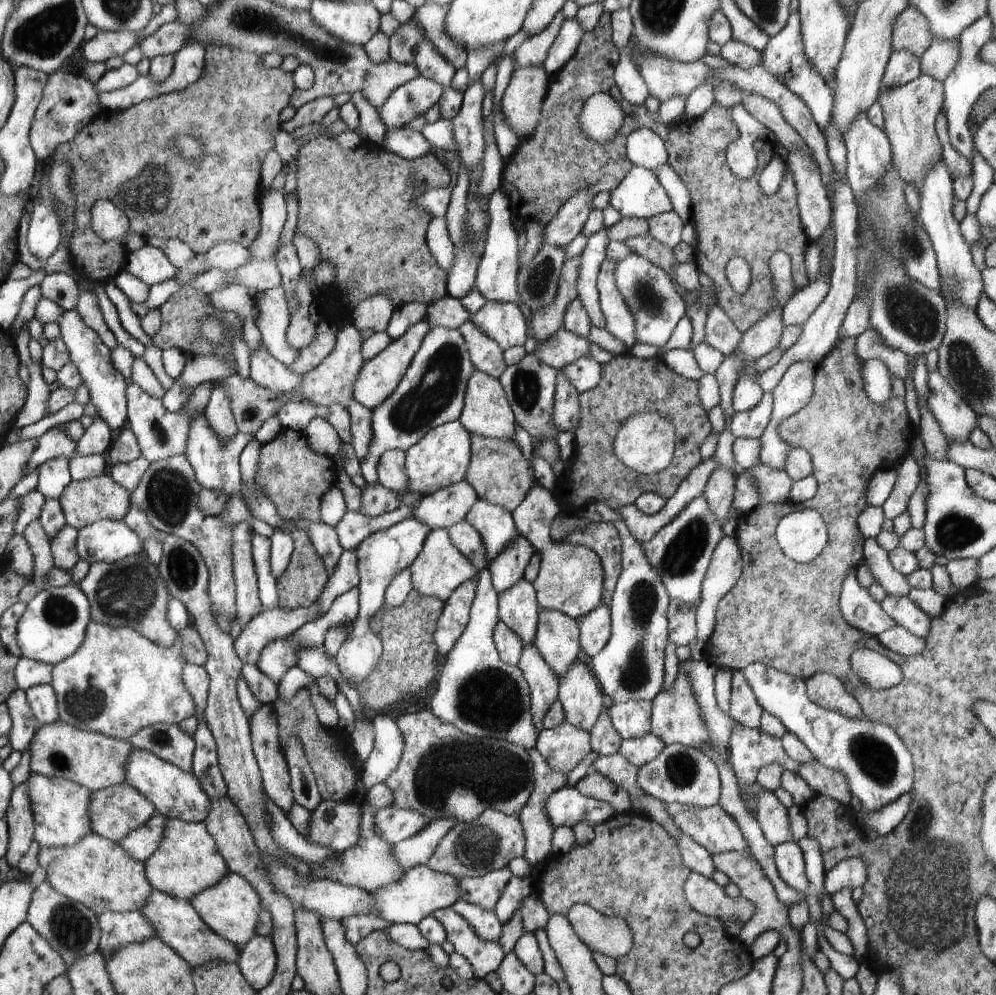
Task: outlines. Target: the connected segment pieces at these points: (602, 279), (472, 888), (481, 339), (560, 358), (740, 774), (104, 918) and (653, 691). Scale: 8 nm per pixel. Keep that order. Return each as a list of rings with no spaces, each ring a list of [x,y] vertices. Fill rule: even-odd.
[[[606,257],[597,274],[599,305],[606,321],[606,330],[616,336],[627,348],[634,346],[631,338],[632,312],[615,283],[616,263]]]
[[[506,866],[481,877],[459,879],[459,900],[493,912],[512,877]]]
[[[467,320],[457,328],[465,338],[468,356],[473,366],[498,378],[507,367],[503,350],[490,337],[487,337],[471,320]]]
[[[564,326],[543,343],[529,344],[528,352],[536,355],[540,362],[560,371],[579,358],[590,357],[591,344],[588,339],[568,332]]]
[[[738,726],[729,742],[729,758],[742,792],[746,808],[755,818],[747,788],[757,782],[758,771],[772,762],[781,762],[785,771],[797,774],[799,764],[788,757],[782,748],[782,739],[766,734],[764,730]]]
[[[108,911],[98,917],[101,930],[98,948],[100,951],[118,950],[126,945],[156,937],[153,926],[140,911],[127,913]]]
[[[622,519],[612,523],[621,538],[621,573],[608,605],[611,635],[606,646],[592,657],[592,670],[601,691],[613,703],[627,700],[652,702],[664,686],[665,648],[670,634],[667,612],[671,598],[626,523]]]

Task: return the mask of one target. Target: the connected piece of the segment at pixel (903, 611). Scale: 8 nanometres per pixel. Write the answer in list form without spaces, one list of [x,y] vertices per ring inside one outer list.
[[[907,596],[886,598],[880,603],[882,610],[897,625],[904,627],[909,633],[921,639],[927,639],[931,629],[931,618],[916,606]]]

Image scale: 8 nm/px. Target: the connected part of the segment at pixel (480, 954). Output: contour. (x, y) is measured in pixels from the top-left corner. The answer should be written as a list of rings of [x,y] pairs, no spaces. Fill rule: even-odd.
[[[450,907],[438,909],[431,916],[446,929],[447,940],[452,942],[455,951],[470,962],[474,977],[484,979],[487,974],[497,972],[505,957],[503,948],[497,940],[481,941],[466,919]]]

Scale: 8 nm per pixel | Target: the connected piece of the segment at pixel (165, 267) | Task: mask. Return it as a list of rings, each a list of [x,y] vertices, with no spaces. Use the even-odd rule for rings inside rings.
[[[149,244],[128,254],[123,261],[124,270],[133,274],[136,279],[145,282],[149,287],[174,279],[177,274],[177,268],[166,258],[162,250]]]

